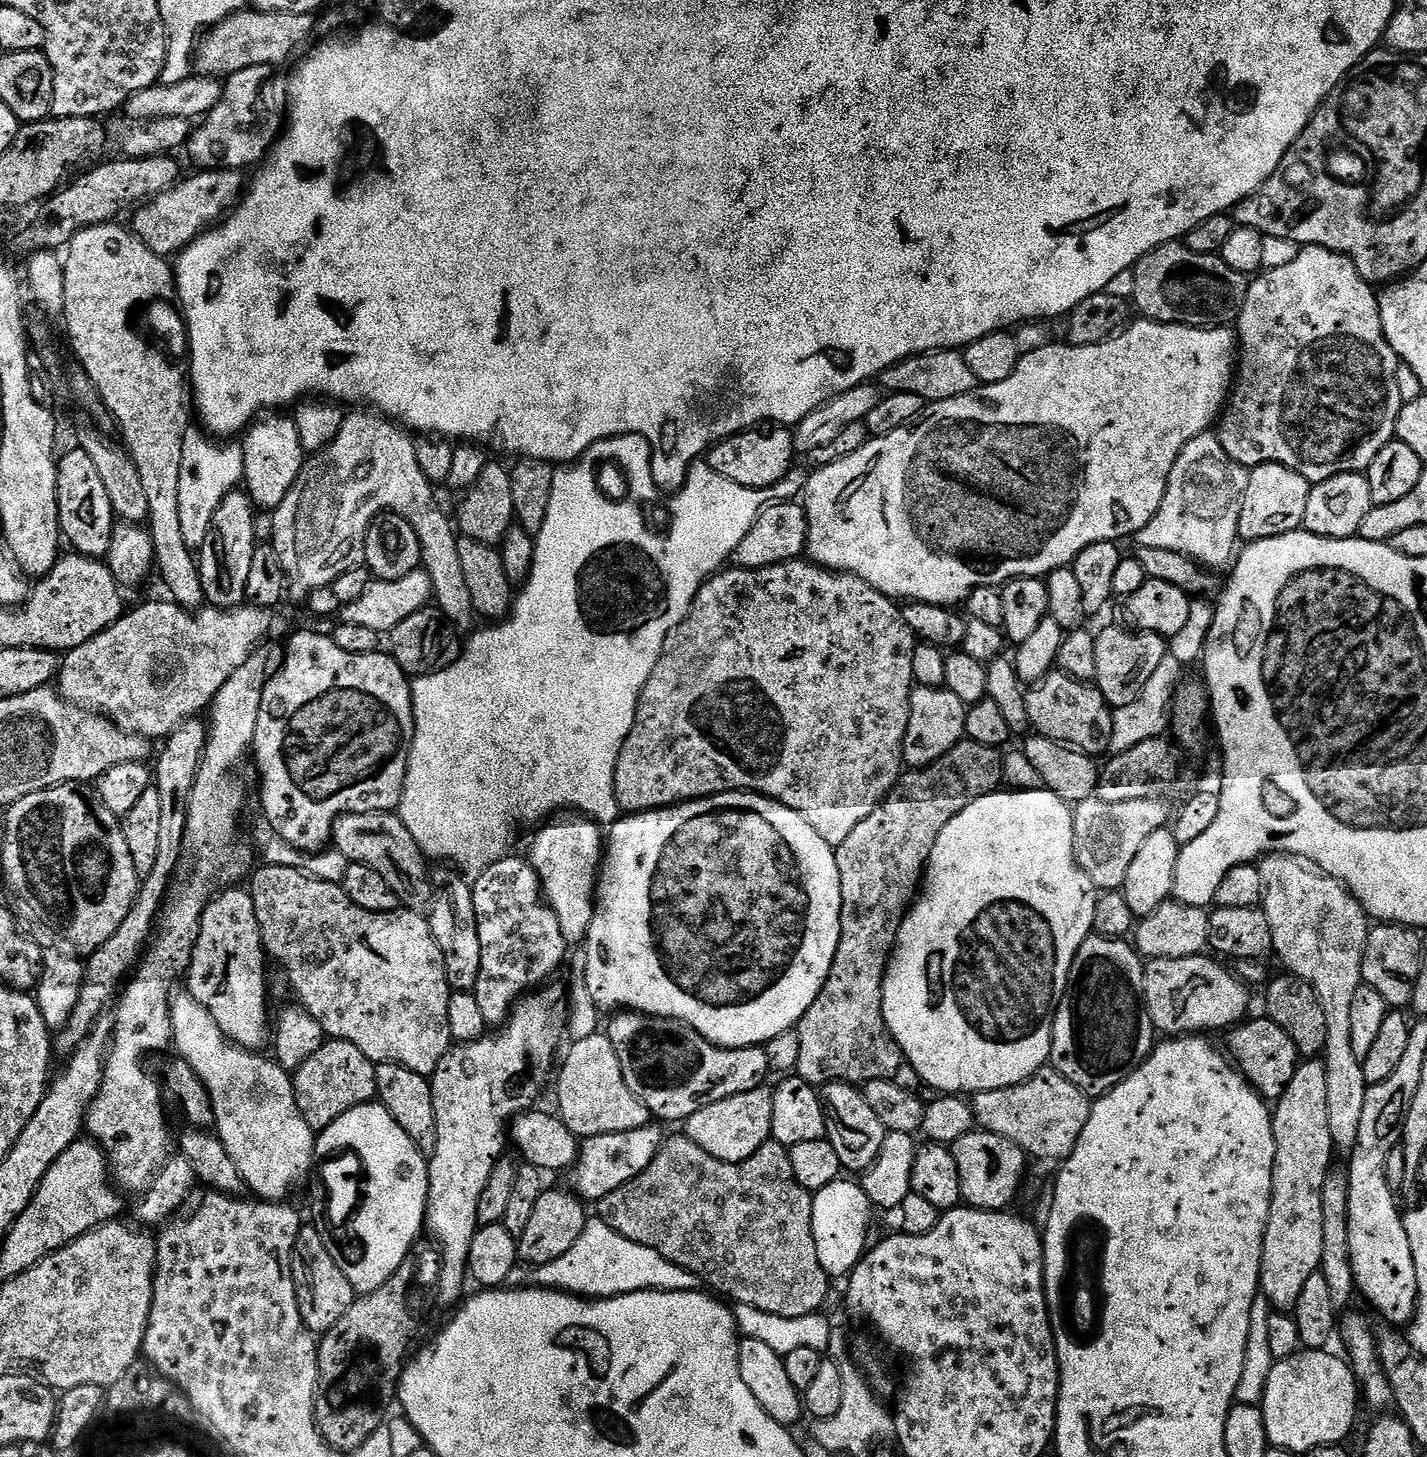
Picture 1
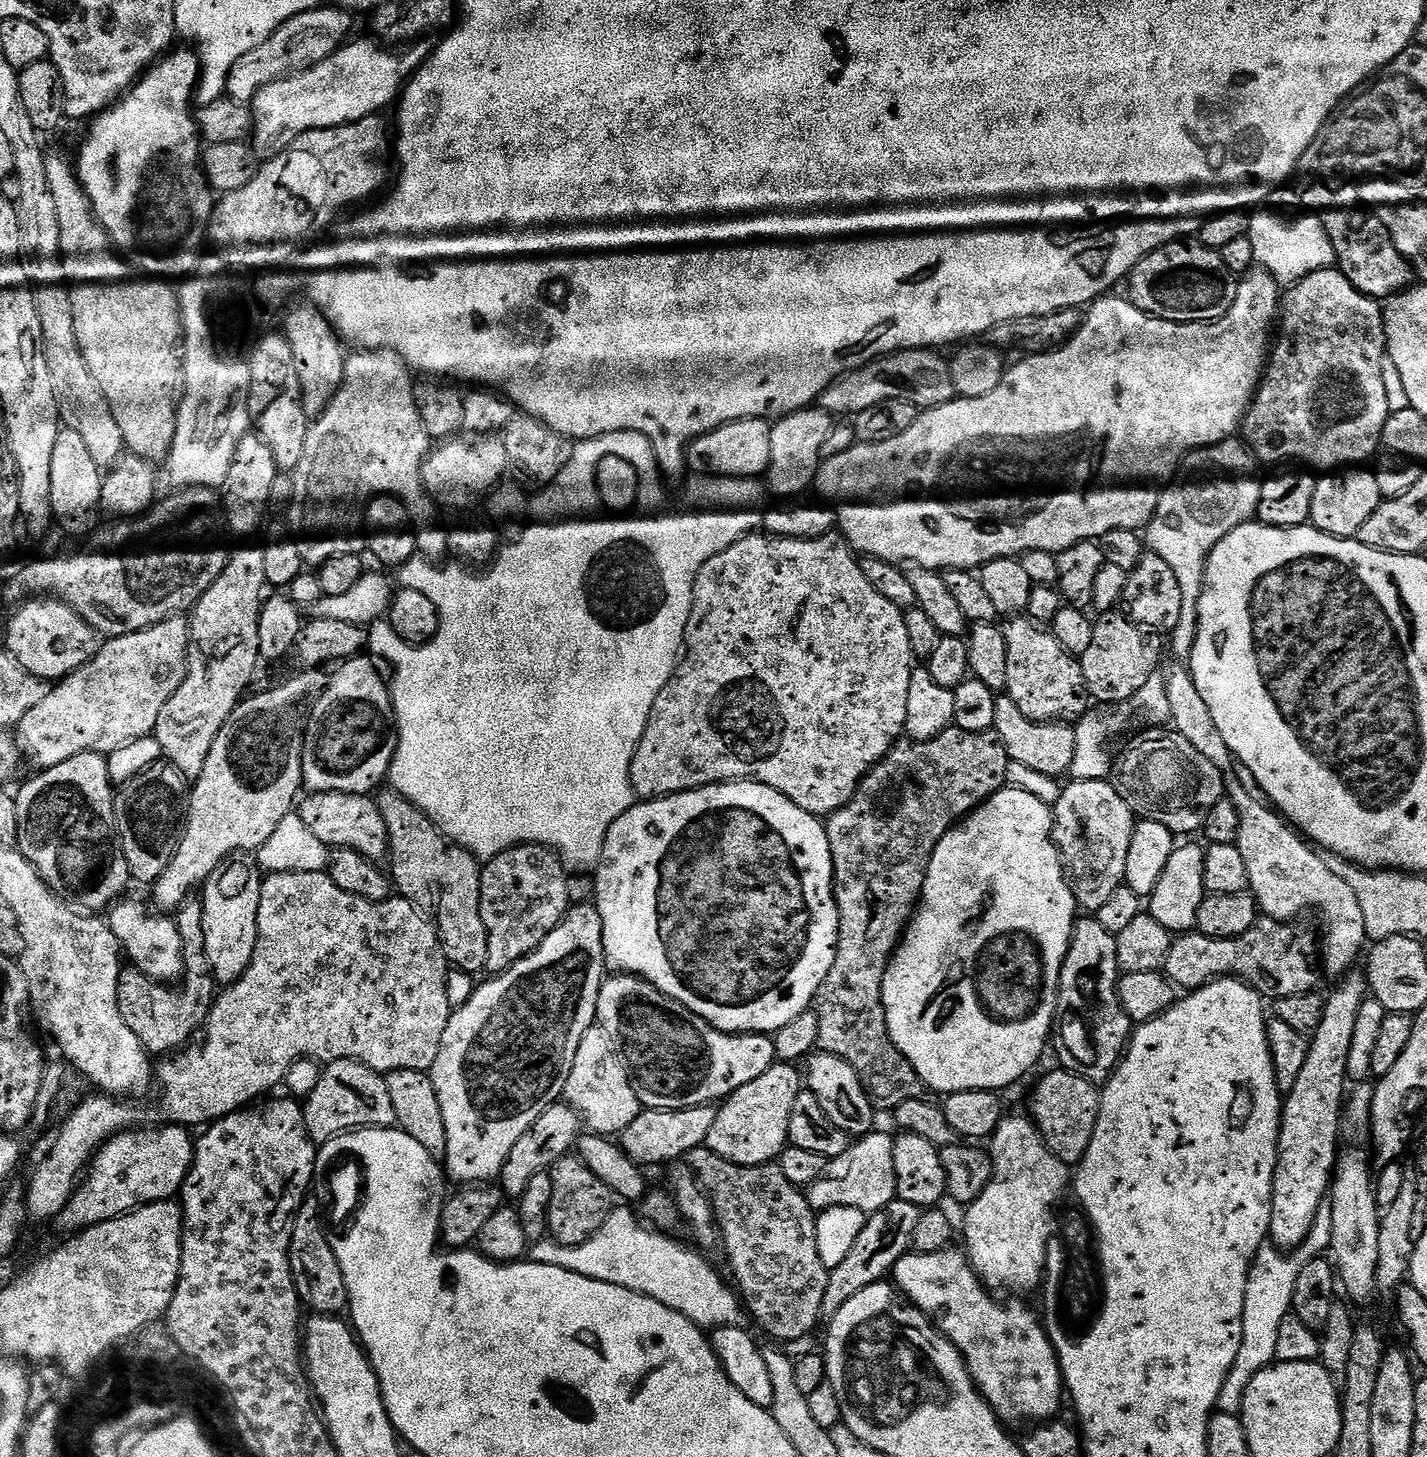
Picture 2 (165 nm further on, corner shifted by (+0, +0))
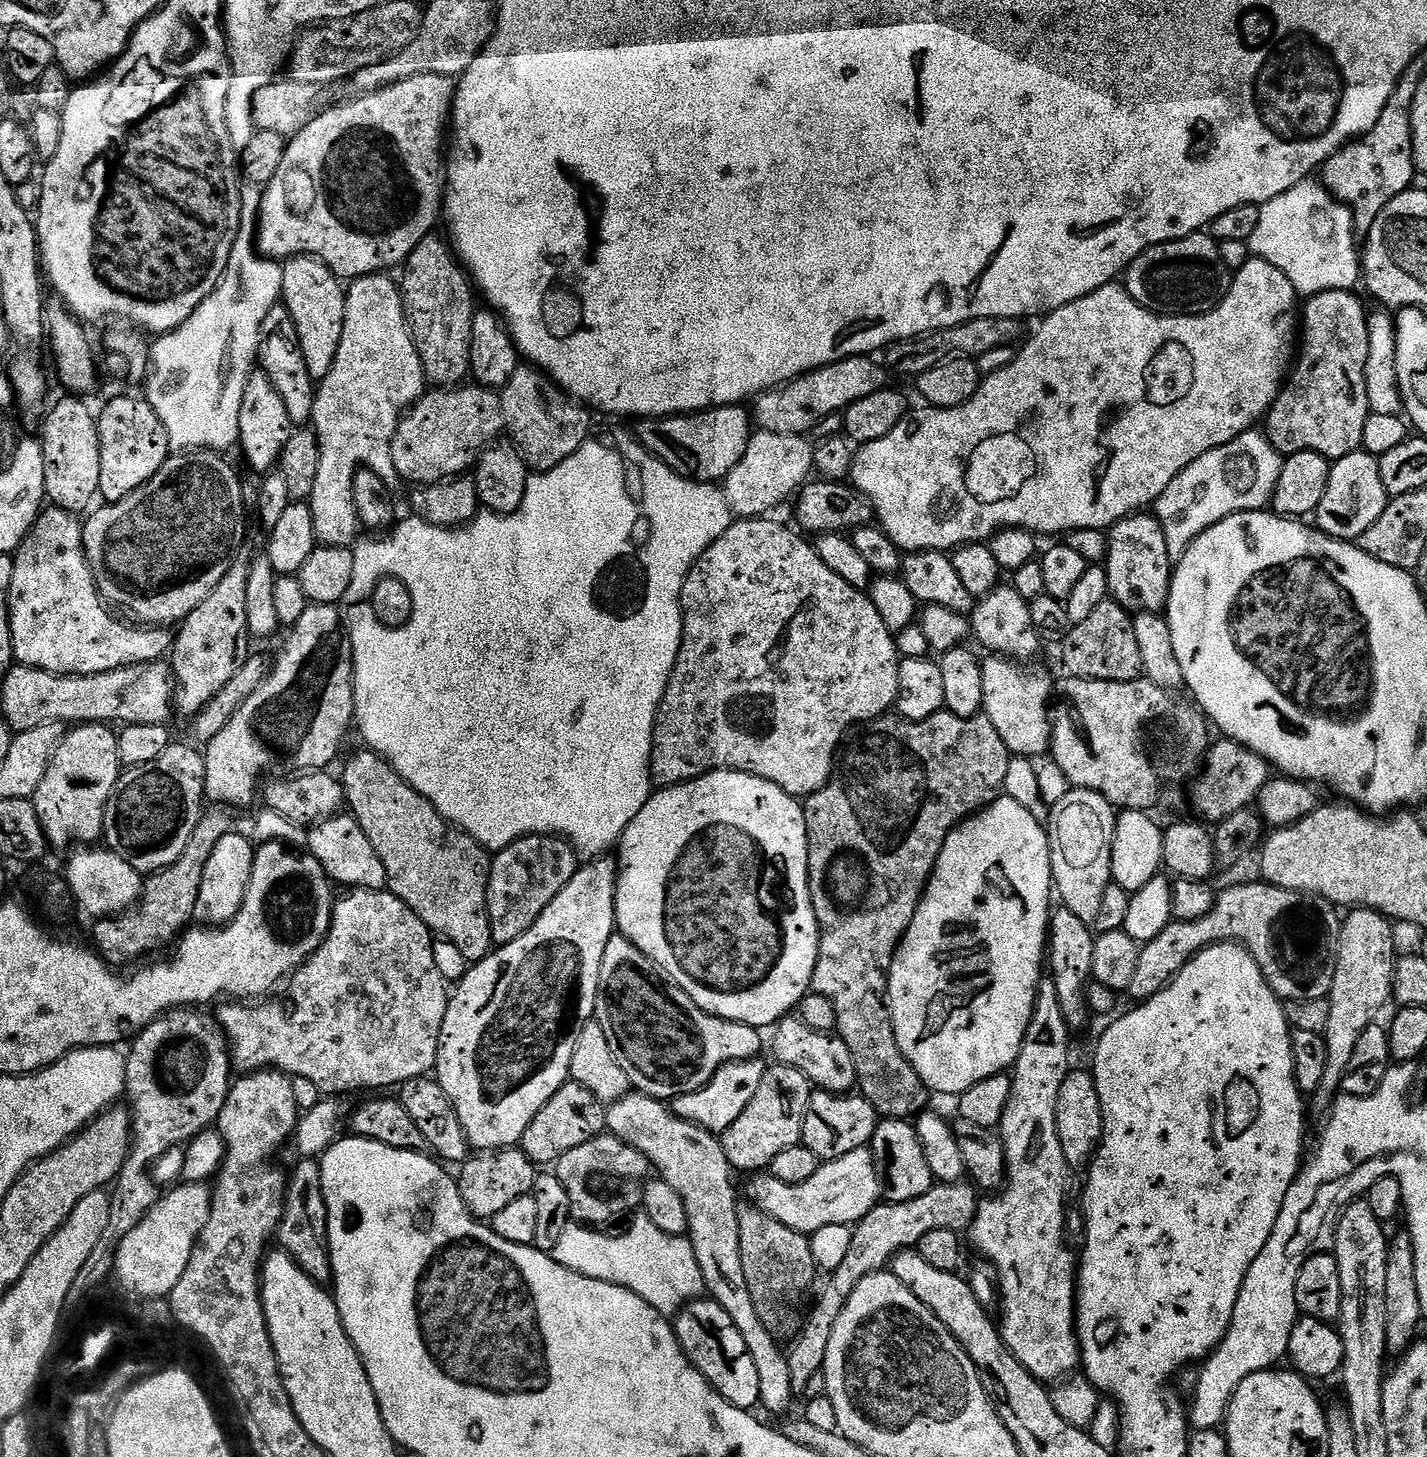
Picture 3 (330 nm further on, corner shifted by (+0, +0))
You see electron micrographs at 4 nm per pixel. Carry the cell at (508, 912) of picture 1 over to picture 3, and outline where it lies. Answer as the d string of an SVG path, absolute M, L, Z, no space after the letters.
M524 836L521 840L515 840L510 846L499 849L491 857L492 869L488 879L488 917L490 918L490 934L493 945L499 946L514 942L514 938L522 938L534 922L538 922L538 917L542 915L542 910L558 898L562 886L574 878L578 867L578 857L576 851L568 841L560 836Z

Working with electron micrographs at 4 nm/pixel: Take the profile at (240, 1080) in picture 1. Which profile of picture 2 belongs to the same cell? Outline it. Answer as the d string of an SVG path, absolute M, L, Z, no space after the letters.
M124 898L107 913L106 922L120 943L136 971L149 976L157 982L176 982L184 975L184 955L181 950L181 938L176 929L175 919L164 914L153 914L147 903Z

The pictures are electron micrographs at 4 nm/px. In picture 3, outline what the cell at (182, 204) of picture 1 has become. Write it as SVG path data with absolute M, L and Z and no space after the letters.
M418 74L414 78L406 78L402 82L394 82L378 92L367 92L357 95L357 100L348 100L337 108L321 111L302 130L302 134L291 137L287 141L282 166L278 174L263 189L260 197L260 214L256 230L256 246L262 256L270 260L283 262L293 256L315 256L325 264L341 282L351 282L360 276L375 276L387 273L388 268L399 269L407 261L408 255L428 236L433 235L432 228L441 219L444 210L444 193L446 191L446 133L450 128L452 103L456 97L457 81L451 76L438 74Z

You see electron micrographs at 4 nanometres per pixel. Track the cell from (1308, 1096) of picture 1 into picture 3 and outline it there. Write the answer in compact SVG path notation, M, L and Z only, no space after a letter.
M1354 908L1343 917L1340 926L1340 937L1338 938L1338 954L1336 955L1336 969L1334 970L1334 986L1328 991L1327 1000L1330 1002L1330 1023L1322 1033L1326 1042L1326 1072L1320 1083L1320 1088L1314 1093L1316 1104L1323 1110L1331 1109L1332 1102L1337 1093L1340 1092L1342 1074L1346 1070L1346 1062L1354 1054L1354 1045L1358 1038L1362 1038L1362 1030L1377 1023L1380 1011L1387 1006L1388 1000L1393 999L1392 979L1396 973L1396 936L1392 933L1393 921L1388 917L1376 912L1372 908Z

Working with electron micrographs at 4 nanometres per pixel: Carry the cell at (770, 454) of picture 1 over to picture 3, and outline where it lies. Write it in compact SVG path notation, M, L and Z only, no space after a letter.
M727 404L725 408L709 408L707 412L693 412L686 416L665 416L663 418L644 418L639 421L640 424L634 429L634 435L639 440L640 445L647 448L649 452L653 452L658 459L666 466L670 466L670 470L674 470L679 476L686 477L687 480L696 480L700 484L716 484L722 482L730 474L730 470L734 470L734 466L738 466L738 462L742 462L742 456L746 454L746 446L750 446L750 438L754 431L754 420L750 415L747 407L737 406L735 404Z

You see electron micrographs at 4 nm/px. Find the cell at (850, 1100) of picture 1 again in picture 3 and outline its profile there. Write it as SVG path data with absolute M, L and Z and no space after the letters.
M796 1014L785 1016L775 1025L772 1034L772 1052L776 1055L776 1064L802 1070L808 1081L822 1092L848 1094L856 1088L854 1058L850 1058L850 1050L846 1050L846 1042L842 1042L839 1035L810 1030L810 1026L802 1023Z

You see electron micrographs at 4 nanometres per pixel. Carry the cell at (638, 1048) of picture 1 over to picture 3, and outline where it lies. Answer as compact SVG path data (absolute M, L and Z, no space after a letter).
M613 934L610 942L606 942L606 954L602 954L602 970L598 978L598 998L596 999L596 1015L594 1018L602 1026L602 1031L606 1033L606 1042L610 1042L610 1051L614 1054L618 1066L622 1066L622 1070L626 1073L629 1085L635 1091L644 1093L645 1096L653 1096L654 1099L665 1102L672 1101L675 1096L685 1096L702 1086L706 1086L706 1082L710 1082L710 1078L714 1078L716 1071L724 1064L738 1062L739 1060L750 1060L761 1055L761 1029L752 1028L742 1022L724 1020L720 1016L711 1016L709 1012L702 1010L698 1006L698 1002L694 1002L694 998L690 998L690 994L686 994L686 990L682 990L676 984L669 982L664 973L656 967L656 963L650 958L646 958L646 954L642 954L642 950L638 950L638 946L634 946L634 942L630 942L619 934Z

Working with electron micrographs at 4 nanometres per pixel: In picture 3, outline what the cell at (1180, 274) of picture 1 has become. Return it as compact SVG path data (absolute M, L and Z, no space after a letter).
M1201 230L1193 236L1147 248L1126 269L1126 287L1134 302L1160 316L1201 316L1223 302L1233 275L1222 262L1219 243Z

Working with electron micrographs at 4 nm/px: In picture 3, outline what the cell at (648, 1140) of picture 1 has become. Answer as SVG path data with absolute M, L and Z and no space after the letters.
M753 1058L750 1060L739 1060L724 1064L698 1090L694 1090L685 1096L675 1096L670 1101L672 1113L678 1118L682 1118L691 1124L697 1124L707 1132L713 1134L722 1134L741 1116L742 1110L746 1110L746 1105L754 1099L754 1093L758 1091L758 1086L762 1082L766 1071L766 1064L763 1059Z

